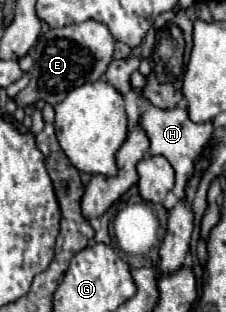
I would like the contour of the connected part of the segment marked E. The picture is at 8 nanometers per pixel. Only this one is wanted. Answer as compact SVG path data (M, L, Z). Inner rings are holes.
M84 21L76 25L68 25L62 29L50 29L32 49L34 67L30 73L30 83L16 97L18 107L27 107L36 101L46 101L50 105L60 103L68 91L80 87L88 81L96 81L104 75L108 63L112 61L114 37L104 23Z

